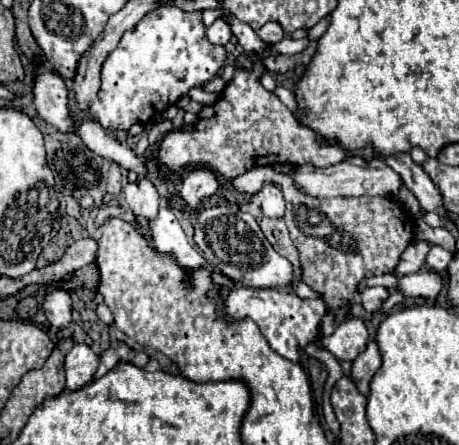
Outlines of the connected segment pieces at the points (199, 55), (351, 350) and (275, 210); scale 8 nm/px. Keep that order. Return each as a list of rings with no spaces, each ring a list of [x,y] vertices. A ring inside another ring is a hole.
[[[164,4],[154,12],[148,12],[132,30],[124,32],[120,44],[110,52],[102,66],[102,88],[90,106],[90,114],[106,130],[130,130],[132,124],[154,122],[162,112],[176,104],[190,88],[210,82],[226,62],[226,48],[208,42],[206,26],[202,22],[202,10],[186,12],[178,6]]]
[[[348,318],[336,328],[336,332],[332,336],[324,338],[322,342],[338,360],[352,362],[360,352],[366,350],[368,330],[362,320]]]
[[[266,182],[256,196],[258,196],[258,200],[262,204],[262,210],[268,218],[284,216],[284,196],[282,196],[280,186],[276,186],[272,182]]]

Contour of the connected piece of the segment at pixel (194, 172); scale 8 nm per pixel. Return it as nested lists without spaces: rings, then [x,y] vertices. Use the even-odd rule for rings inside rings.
[[[198,166],[198,168],[188,170],[186,176],[184,176],[182,190],[180,190],[180,196],[188,206],[186,216],[200,210],[198,200],[202,196],[210,196],[210,194],[218,194],[218,192],[222,192],[222,186],[220,186],[220,180],[218,180],[216,172],[212,172],[206,166]]]

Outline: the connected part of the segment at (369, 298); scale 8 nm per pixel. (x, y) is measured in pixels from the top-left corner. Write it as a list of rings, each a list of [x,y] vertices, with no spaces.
[[[374,286],[374,288],[364,288],[360,292],[360,300],[366,312],[378,312],[382,302],[388,298],[388,290],[382,286]]]

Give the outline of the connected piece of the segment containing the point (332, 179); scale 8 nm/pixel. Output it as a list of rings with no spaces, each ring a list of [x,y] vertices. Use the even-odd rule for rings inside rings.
[[[350,156],[342,164],[328,166],[328,168],[314,168],[310,164],[304,164],[304,166],[298,166],[298,170],[292,174],[292,178],[298,184],[298,188],[302,188],[306,194],[318,196],[318,198],[330,198],[330,196],[362,196],[362,194],[368,194],[368,196],[388,196],[388,198],[392,198],[404,186],[402,176],[396,174],[384,160],[380,160],[380,158],[364,160],[360,156]]]

